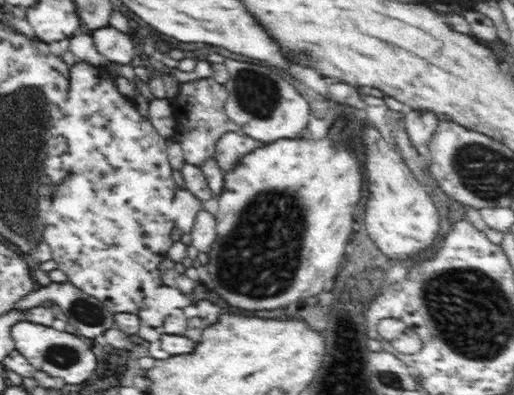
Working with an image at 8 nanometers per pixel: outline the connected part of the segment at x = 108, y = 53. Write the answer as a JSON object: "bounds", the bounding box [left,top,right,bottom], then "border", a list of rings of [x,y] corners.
{"bounds":[90,26,139,64],"border":[[[112,26],[90,31],[95,48],[110,64],[130,64],[138,56],[139,48],[134,46],[136,34],[126,34]]]}

